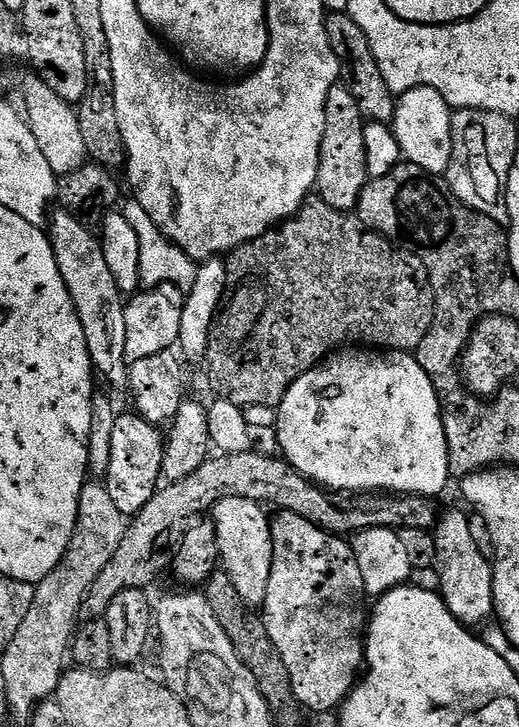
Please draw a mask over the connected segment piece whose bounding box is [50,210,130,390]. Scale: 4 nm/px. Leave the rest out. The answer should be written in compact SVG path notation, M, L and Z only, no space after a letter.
M68 210L53 211L50 216L50 239L52 249L58 262L58 270L66 282L66 290L70 290L70 298L78 310L78 318L82 322L82 334L86 334L86 346L90 350L93 369L100 372L116 388L128 388L128 370L130 362L126 358L126 314L124 313L125 297L118 290L118 282L114 282L114 274L110 274L110 266L106 266L104 250L99 239L92 237L92 232L83 224L79 215Z

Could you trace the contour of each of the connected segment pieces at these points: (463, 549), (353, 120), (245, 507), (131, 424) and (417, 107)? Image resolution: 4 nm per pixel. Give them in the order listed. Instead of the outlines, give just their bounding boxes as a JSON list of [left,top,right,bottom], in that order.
[[433,512,494,626],[316,86,369,213],[210,498,272,606],[106,415,165,518],[390,88,453,174]]

